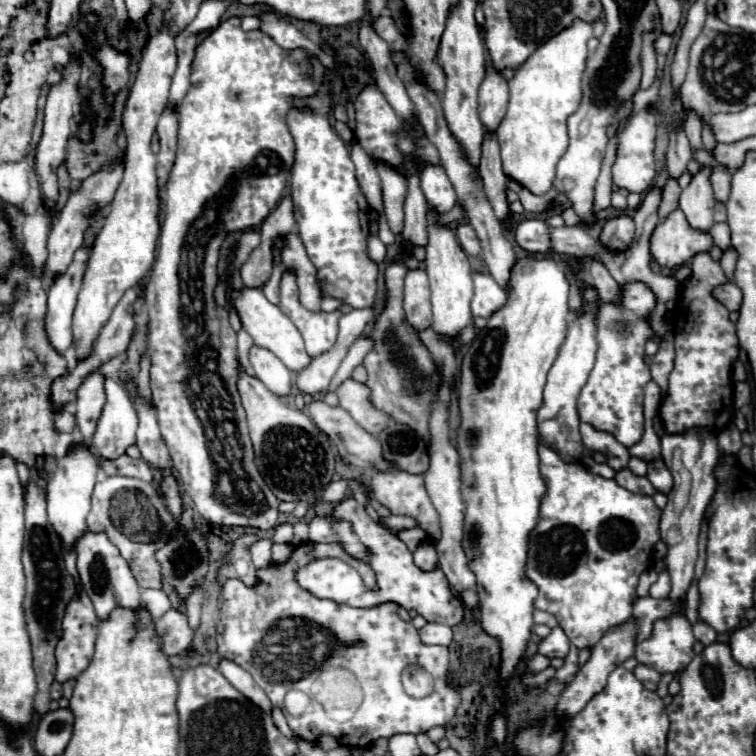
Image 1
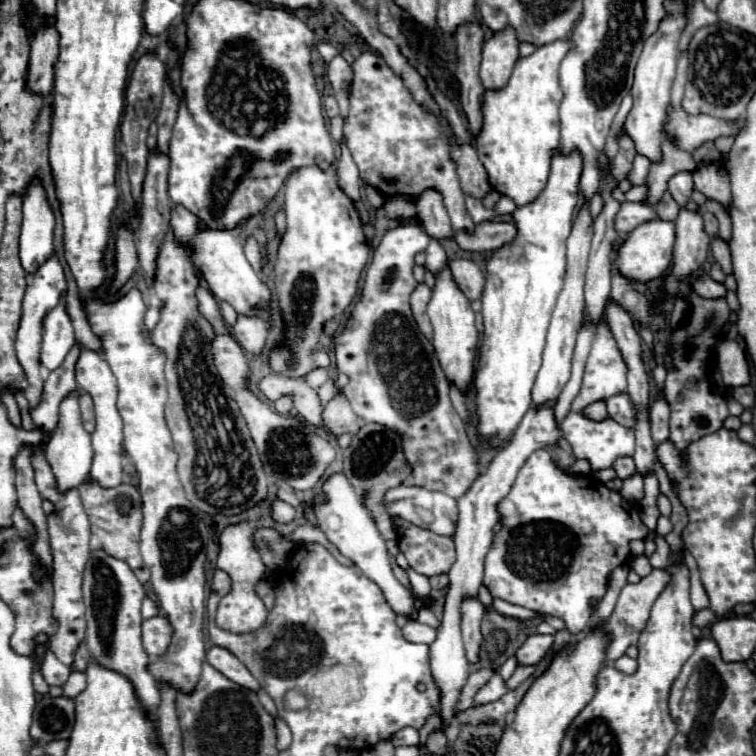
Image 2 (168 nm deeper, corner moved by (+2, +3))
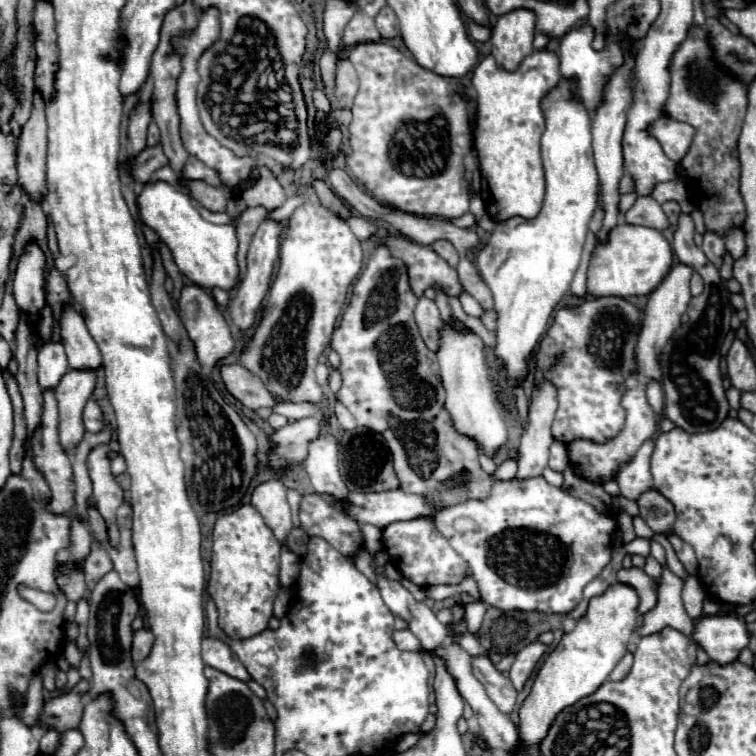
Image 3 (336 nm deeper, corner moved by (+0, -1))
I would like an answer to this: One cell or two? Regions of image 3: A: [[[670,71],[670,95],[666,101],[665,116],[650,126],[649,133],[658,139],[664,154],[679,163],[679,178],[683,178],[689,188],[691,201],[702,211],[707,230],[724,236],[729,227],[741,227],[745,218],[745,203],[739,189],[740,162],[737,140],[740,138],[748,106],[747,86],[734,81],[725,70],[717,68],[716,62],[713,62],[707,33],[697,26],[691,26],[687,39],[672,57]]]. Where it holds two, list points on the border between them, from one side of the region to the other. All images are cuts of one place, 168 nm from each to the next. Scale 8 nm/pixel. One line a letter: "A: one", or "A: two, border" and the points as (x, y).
A: two, border (665, 116), (671, 116), (677, 120), (687, 122), (695, 131), (691, 144), (680, 163)

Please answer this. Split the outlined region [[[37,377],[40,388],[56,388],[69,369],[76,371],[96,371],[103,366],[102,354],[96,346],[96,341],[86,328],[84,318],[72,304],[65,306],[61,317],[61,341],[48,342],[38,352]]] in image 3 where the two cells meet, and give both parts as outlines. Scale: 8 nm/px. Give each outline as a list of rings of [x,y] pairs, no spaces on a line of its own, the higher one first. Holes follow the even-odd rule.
[[[72,304],[65,306],[62,312],[61,343],[65,344],[69,369],[96,371],[103,366],[96,341],[86,328],[84,318]]]
[[[48,342],[38,352],[37,377],[40,388],[56,388],[64,375],[69,371],[69,364],[65,352],[65,344]]]

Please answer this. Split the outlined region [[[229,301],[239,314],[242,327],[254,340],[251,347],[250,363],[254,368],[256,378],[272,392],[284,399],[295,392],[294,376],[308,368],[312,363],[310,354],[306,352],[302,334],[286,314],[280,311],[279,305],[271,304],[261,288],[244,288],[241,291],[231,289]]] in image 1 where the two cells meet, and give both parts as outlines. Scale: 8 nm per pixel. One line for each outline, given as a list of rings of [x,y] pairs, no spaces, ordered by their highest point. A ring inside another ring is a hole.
[[[244,288],[241,291],[231,289],[229,301],[237,309],[242,327],[250,334],[255,346],[272,352],[293,374],[310,366],[312,358],[306,352],[302,334],[292,320],[280,311],[279,305],[271,304],[264,297],[261,288]]]
[[[252,346],[250,352],[250,363],[254,368],[256,378],[272,392],[272,394],[284,399],[295,392],[294,376],[286,365],[281,362],[269,350]]]

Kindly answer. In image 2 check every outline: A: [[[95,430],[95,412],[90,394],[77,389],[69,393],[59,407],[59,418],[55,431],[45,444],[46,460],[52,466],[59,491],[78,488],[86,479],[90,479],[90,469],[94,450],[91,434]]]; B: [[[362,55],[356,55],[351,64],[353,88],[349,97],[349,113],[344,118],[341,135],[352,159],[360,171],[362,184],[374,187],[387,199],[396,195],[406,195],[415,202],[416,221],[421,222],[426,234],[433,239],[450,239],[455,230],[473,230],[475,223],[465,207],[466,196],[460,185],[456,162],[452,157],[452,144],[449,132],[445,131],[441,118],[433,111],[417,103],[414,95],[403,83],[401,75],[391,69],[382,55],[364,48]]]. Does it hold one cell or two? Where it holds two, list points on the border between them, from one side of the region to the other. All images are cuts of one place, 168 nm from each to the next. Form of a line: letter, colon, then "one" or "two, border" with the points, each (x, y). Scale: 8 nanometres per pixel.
A: two, border (81, 392), (78, 395), (80, 417), (82, 425), (91, 433)
B: two, border (415, 201), (426, 189), (433, 188), (442, 197), (443, 206), (454, 230)

